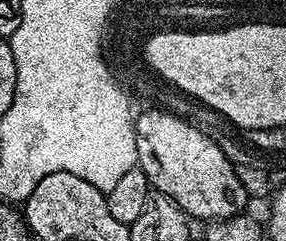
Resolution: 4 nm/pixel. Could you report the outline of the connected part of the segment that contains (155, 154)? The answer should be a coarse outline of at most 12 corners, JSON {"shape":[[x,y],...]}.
{"shape":[[164,109],[137,119],[149,186],[189,218],[250,198],[219,143]]}

